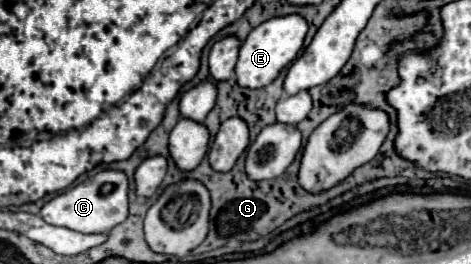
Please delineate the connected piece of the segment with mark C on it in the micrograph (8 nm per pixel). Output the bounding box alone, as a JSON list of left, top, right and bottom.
[40,169,128,233]

